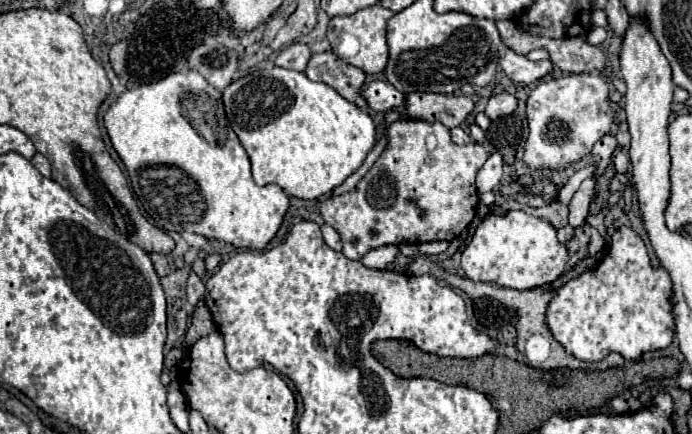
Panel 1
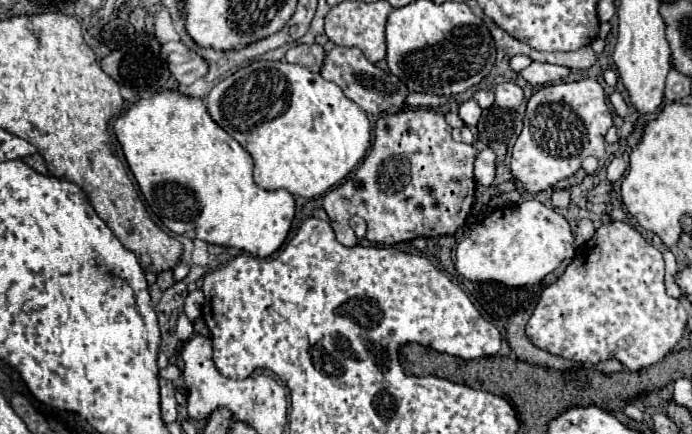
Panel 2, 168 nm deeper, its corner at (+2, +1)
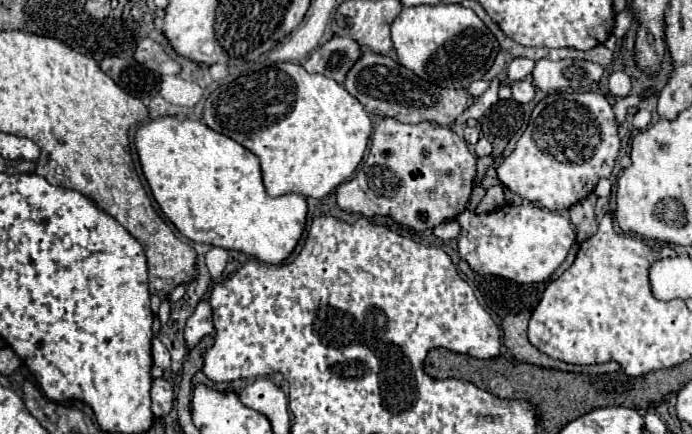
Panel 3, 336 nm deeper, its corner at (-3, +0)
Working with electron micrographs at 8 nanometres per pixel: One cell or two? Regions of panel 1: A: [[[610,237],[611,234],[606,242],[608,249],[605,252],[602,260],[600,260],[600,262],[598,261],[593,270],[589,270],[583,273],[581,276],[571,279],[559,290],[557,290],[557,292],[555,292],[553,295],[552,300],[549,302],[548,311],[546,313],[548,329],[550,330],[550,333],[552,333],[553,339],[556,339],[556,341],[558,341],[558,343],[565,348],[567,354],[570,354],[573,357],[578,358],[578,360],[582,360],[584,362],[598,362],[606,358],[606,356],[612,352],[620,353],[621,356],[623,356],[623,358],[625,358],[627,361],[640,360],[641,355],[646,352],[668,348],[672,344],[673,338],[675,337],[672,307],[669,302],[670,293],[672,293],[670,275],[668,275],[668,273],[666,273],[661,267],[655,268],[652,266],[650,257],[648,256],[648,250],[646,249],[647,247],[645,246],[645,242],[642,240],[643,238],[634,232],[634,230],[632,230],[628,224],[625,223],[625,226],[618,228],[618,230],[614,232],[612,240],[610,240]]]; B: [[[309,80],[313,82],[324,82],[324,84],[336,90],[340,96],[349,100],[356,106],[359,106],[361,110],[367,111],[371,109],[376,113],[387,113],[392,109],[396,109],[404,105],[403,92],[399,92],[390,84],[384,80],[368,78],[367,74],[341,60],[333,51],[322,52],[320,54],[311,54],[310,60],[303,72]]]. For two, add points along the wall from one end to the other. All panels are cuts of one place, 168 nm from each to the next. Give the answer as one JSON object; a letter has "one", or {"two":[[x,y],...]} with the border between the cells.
{"A":"one","B":{"two":[[367,77],[358,91],[358,94],[365,101],[367,109]]}}

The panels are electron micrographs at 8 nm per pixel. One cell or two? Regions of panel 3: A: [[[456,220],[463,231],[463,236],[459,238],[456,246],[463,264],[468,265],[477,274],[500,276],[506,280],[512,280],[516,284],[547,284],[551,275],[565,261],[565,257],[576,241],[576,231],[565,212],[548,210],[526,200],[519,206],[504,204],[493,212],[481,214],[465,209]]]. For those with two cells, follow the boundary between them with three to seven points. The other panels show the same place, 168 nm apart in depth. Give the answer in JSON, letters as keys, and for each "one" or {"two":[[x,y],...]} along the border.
{"A":"one"}

